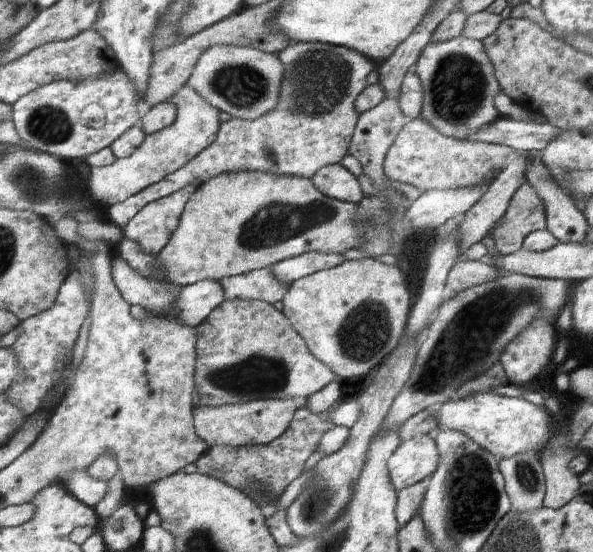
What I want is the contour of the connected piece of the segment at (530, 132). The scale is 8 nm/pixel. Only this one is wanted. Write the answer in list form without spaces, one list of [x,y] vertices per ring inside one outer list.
[[[500,115],[491,124],[470,134],[465,139],[507,145],[513,147],[518,154],[541,153],[562,132],[563,130],[550,125],[548,122],[541,124],[525,123]]]

